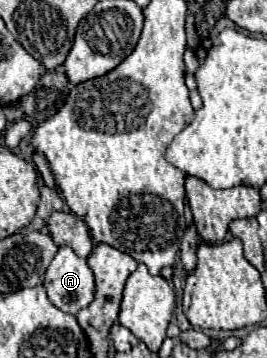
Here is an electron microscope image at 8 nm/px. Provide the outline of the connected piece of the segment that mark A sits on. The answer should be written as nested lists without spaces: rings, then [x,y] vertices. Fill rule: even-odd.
[[[60,247],[52,259],[44,287],[50,301],[64,313],[76,315],[94,301],[94,275],[86,259],[78,257],[70,247]]]

